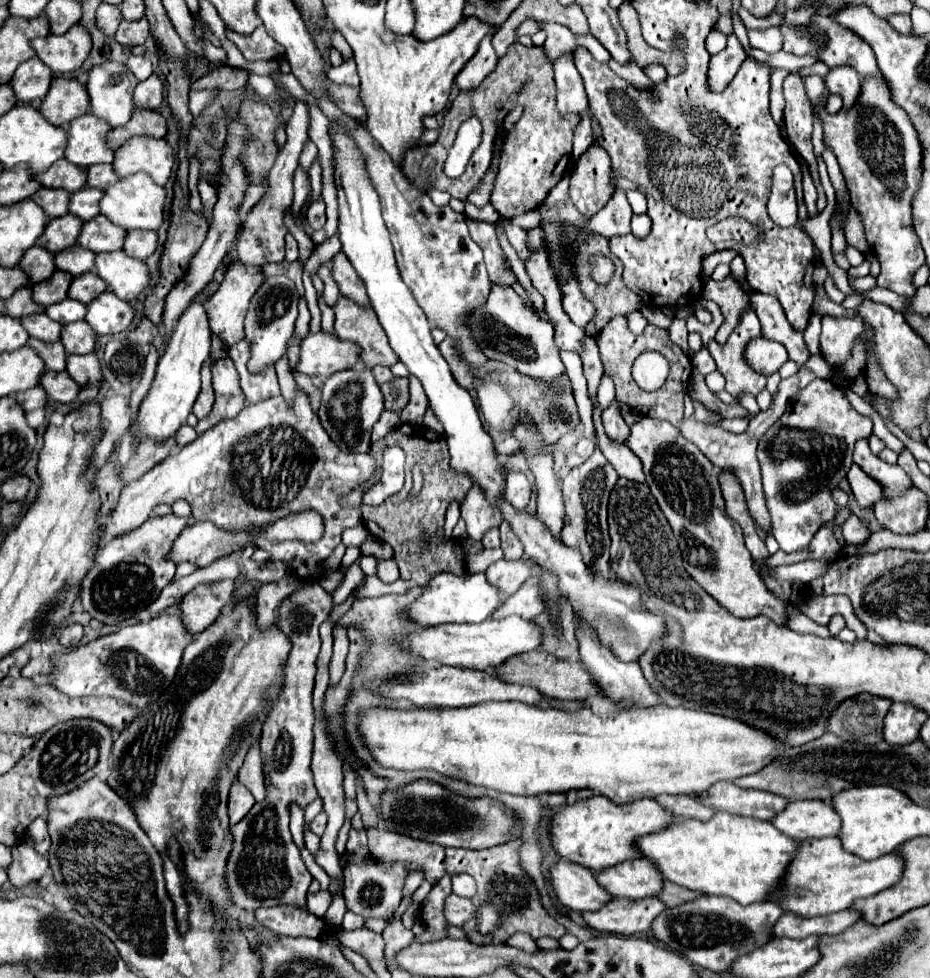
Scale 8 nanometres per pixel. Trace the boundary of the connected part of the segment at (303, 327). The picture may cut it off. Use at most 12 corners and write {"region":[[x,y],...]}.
{"region":[[304,297],[298,302],[299,314],[294,334],[302,341],[309,332],[309,312]]}

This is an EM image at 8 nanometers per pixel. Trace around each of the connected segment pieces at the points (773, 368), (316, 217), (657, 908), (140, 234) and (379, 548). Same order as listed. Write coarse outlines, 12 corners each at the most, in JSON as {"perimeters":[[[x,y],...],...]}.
{"perimeters":[[[760,338],[748,344],[746,360],[770,376],[788,360],[780,342]],[[322,198],[310,204],[306,216],[314,230],[326,222]],[[614,898],[584,922],[602,934],[642,934],[658,898]],[[130,230],[124,252],[140,260],[158,246],[154,230]],[[372,535],[362,544],[362,554],[386,559],[393,555],[388,544]]]}

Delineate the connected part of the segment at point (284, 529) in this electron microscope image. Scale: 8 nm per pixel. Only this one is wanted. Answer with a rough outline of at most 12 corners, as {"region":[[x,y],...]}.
{"region":[[300,512],[264,528],[268,540],[316,542],[318,512]]}

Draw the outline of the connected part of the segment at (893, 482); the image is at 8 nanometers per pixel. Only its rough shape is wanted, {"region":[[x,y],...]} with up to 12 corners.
{"region":[[868,438],[856,442],[854,462],[898,498],[914,486],[898,464],[870,452]]}

